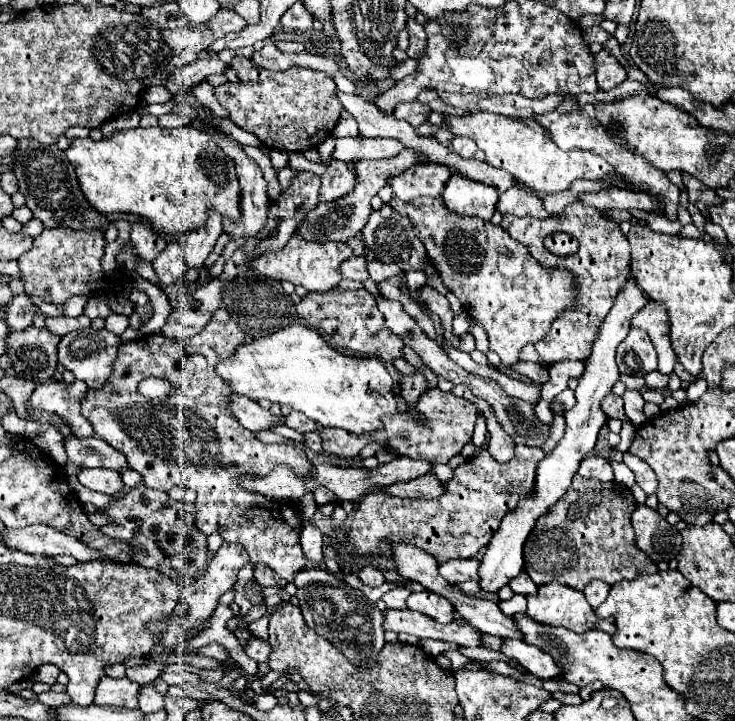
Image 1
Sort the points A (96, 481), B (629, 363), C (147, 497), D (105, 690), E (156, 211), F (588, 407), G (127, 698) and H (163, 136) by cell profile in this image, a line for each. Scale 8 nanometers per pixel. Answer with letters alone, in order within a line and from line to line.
A
B
C
D G
E H
F

